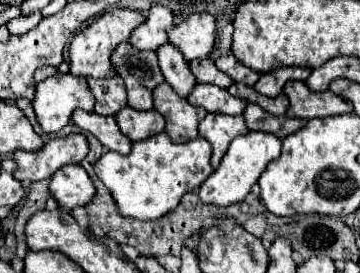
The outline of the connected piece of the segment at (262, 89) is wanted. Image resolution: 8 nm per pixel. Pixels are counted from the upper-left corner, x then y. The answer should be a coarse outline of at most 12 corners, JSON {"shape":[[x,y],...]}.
{"shape":[[277,68],[253,86],[263,96],[281,94],[285,82],[307,80],[309,68]]}

